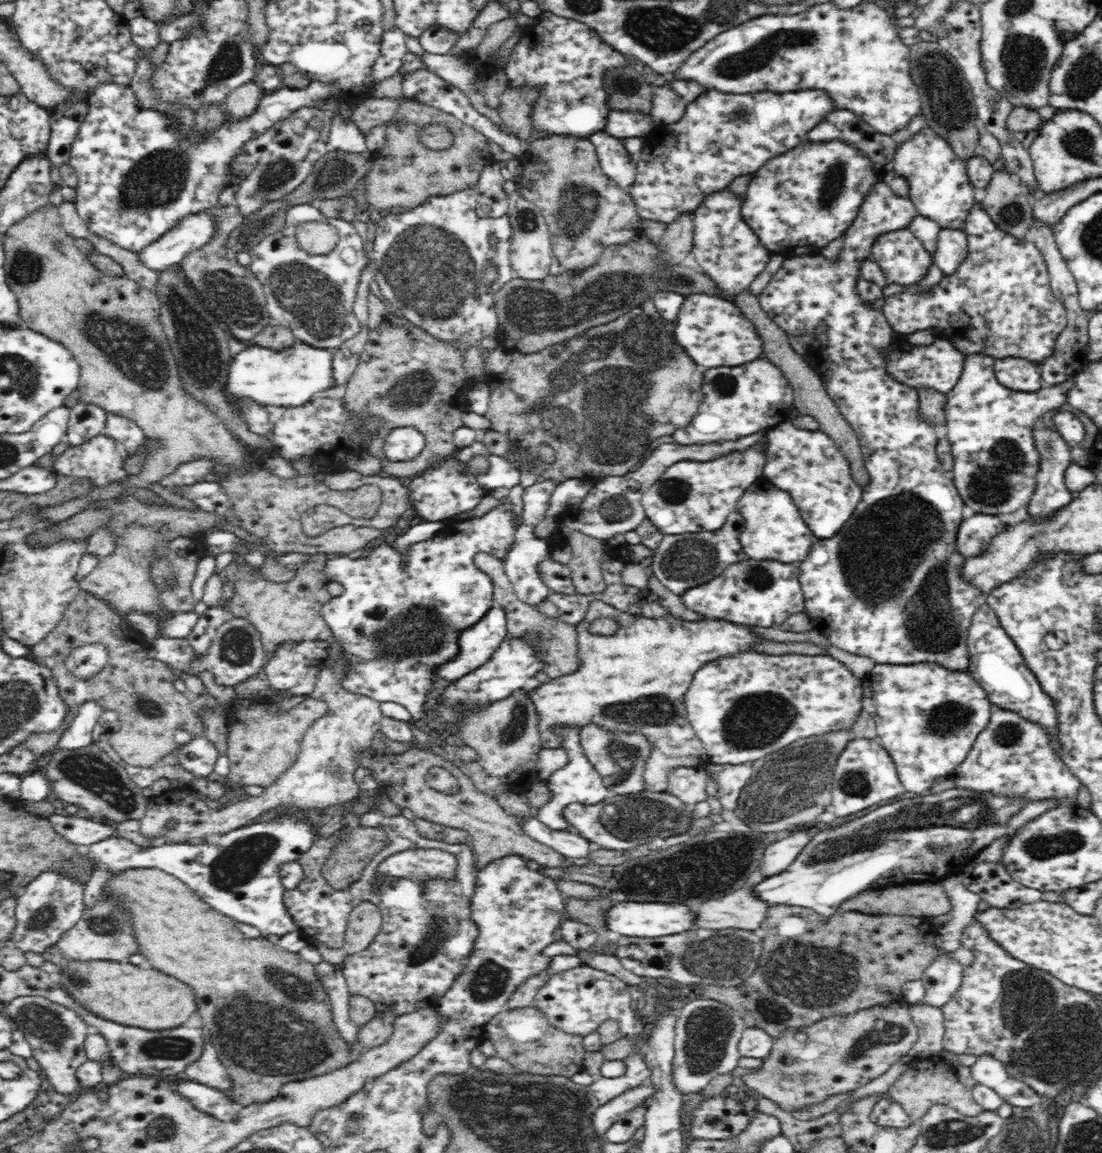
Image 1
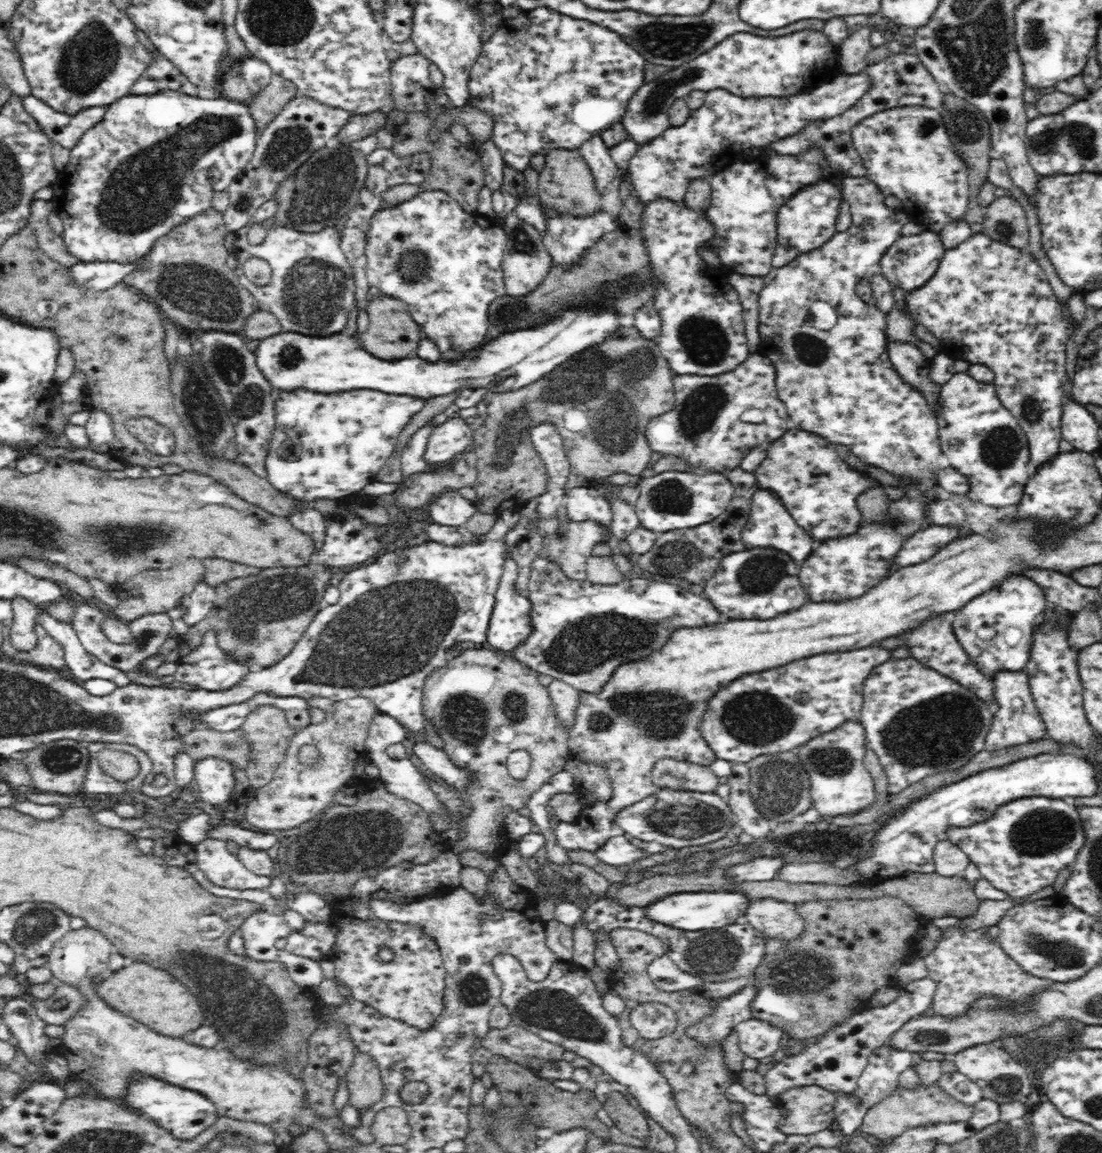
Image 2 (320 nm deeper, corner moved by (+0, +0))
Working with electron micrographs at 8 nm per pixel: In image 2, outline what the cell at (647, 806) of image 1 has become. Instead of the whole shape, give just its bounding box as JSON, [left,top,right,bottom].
[614,789,738,849]

